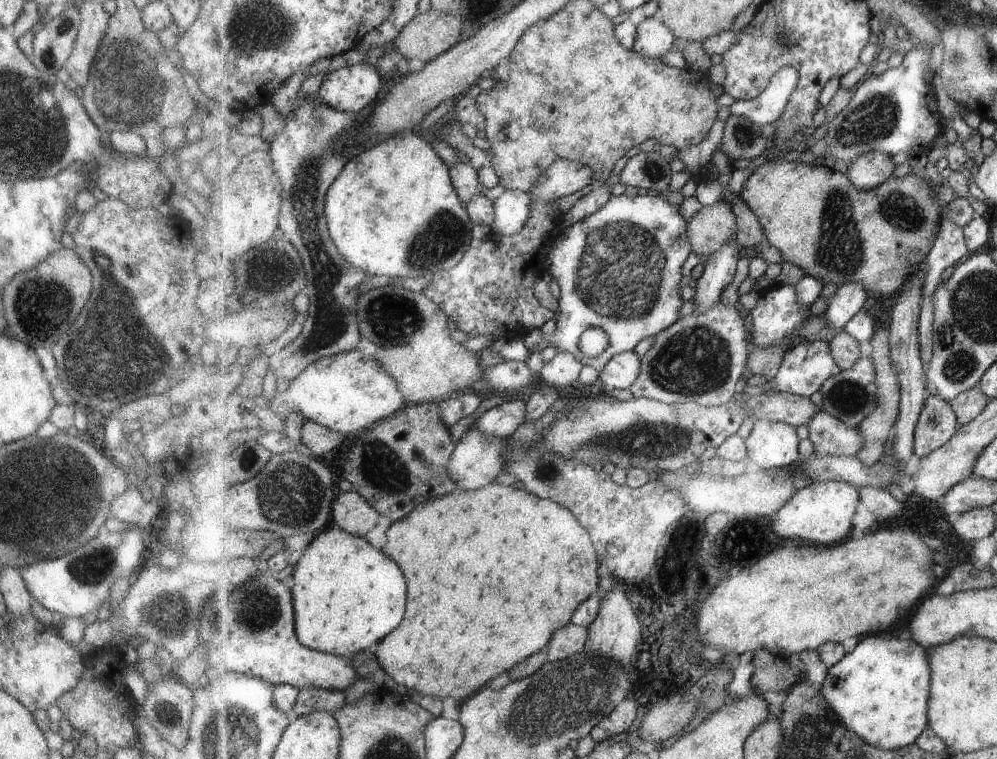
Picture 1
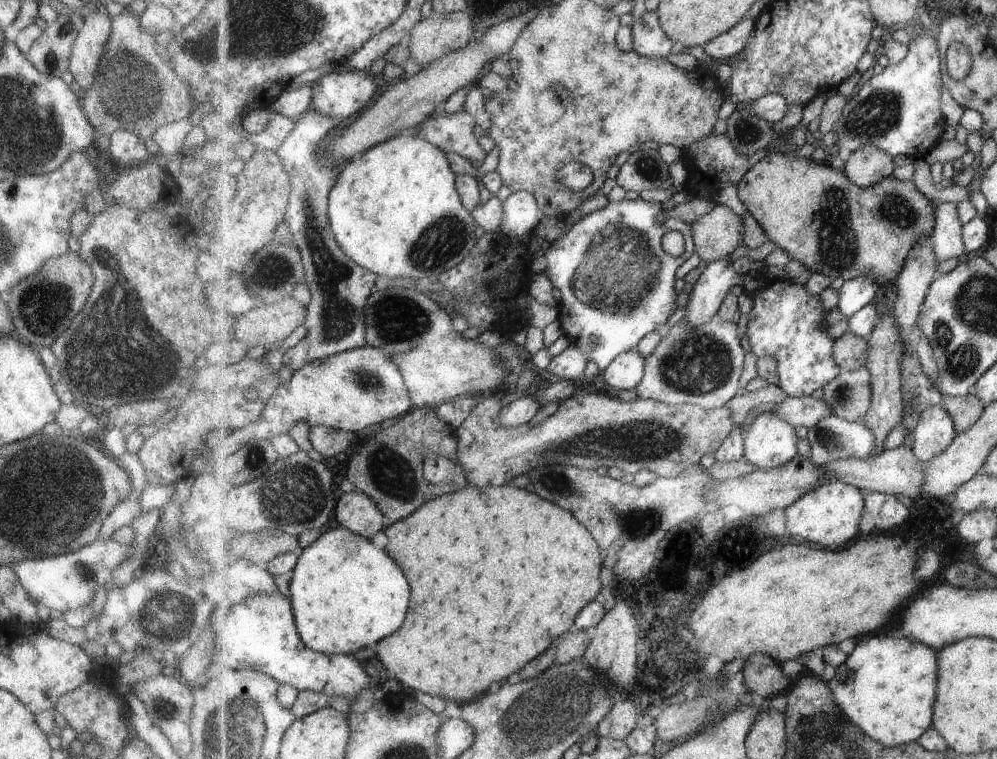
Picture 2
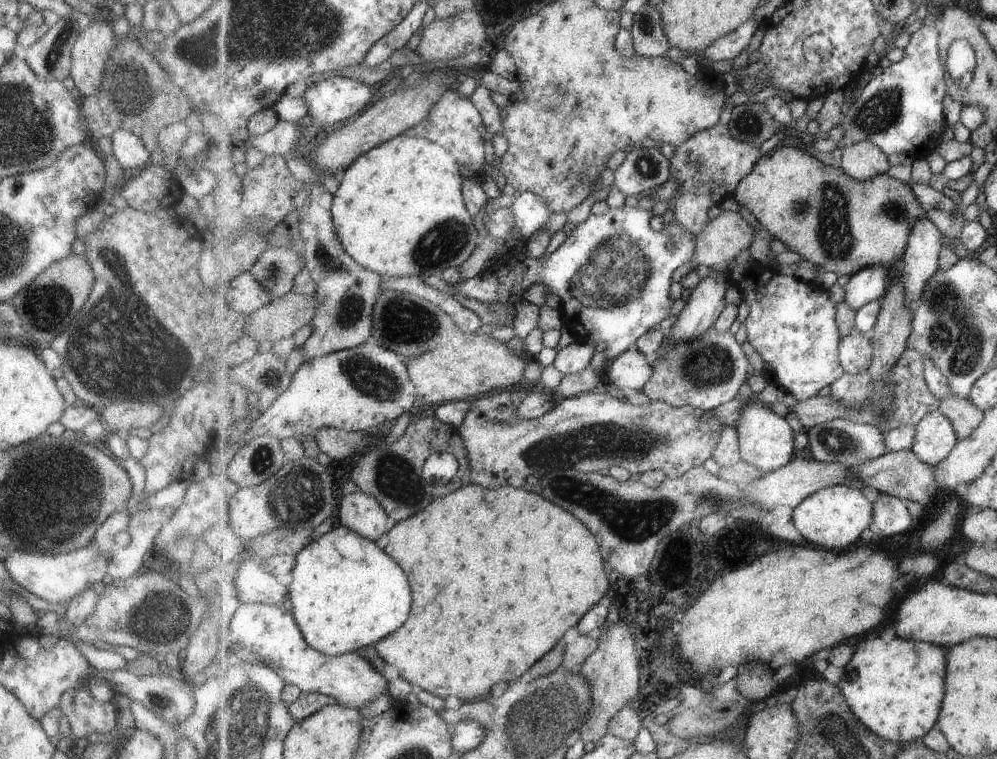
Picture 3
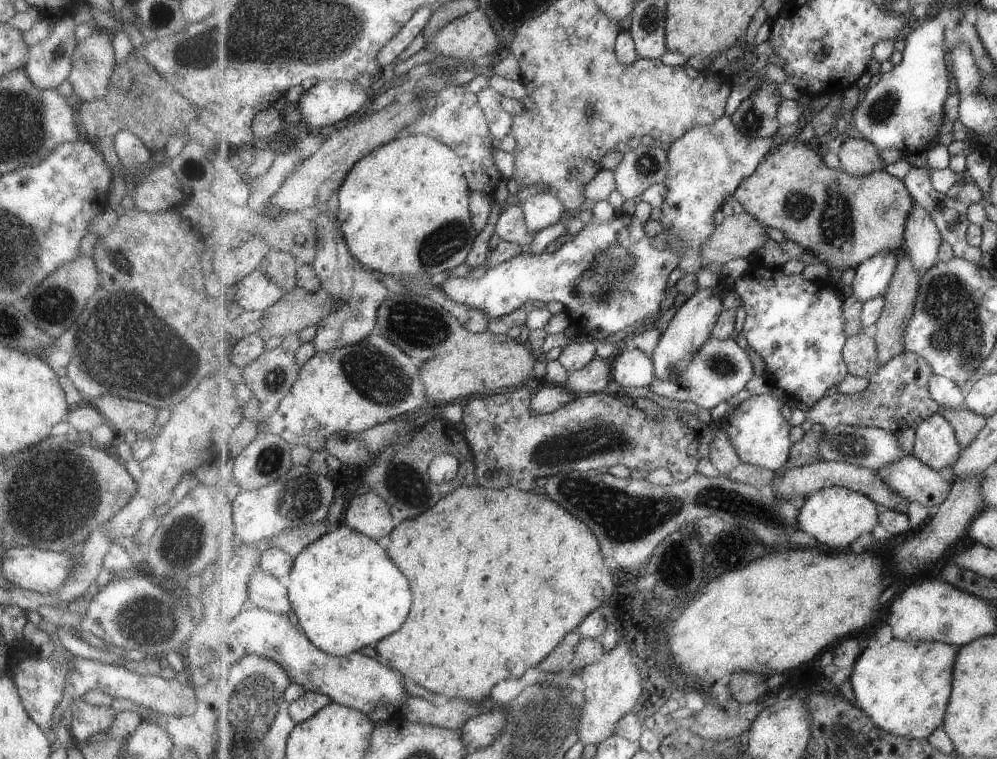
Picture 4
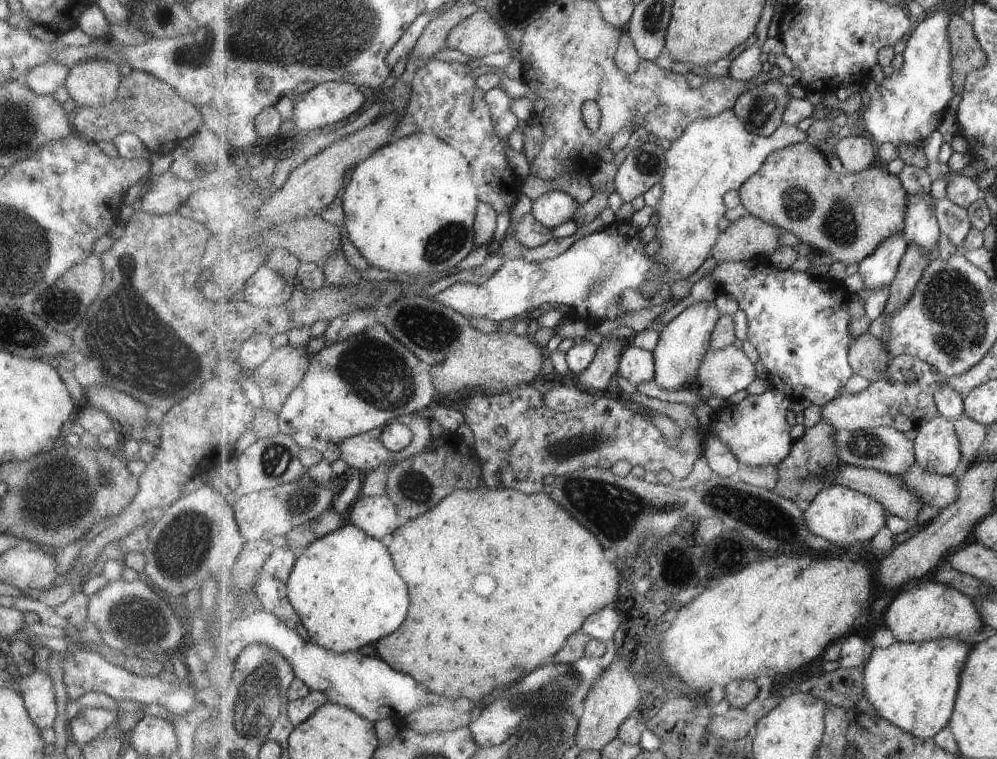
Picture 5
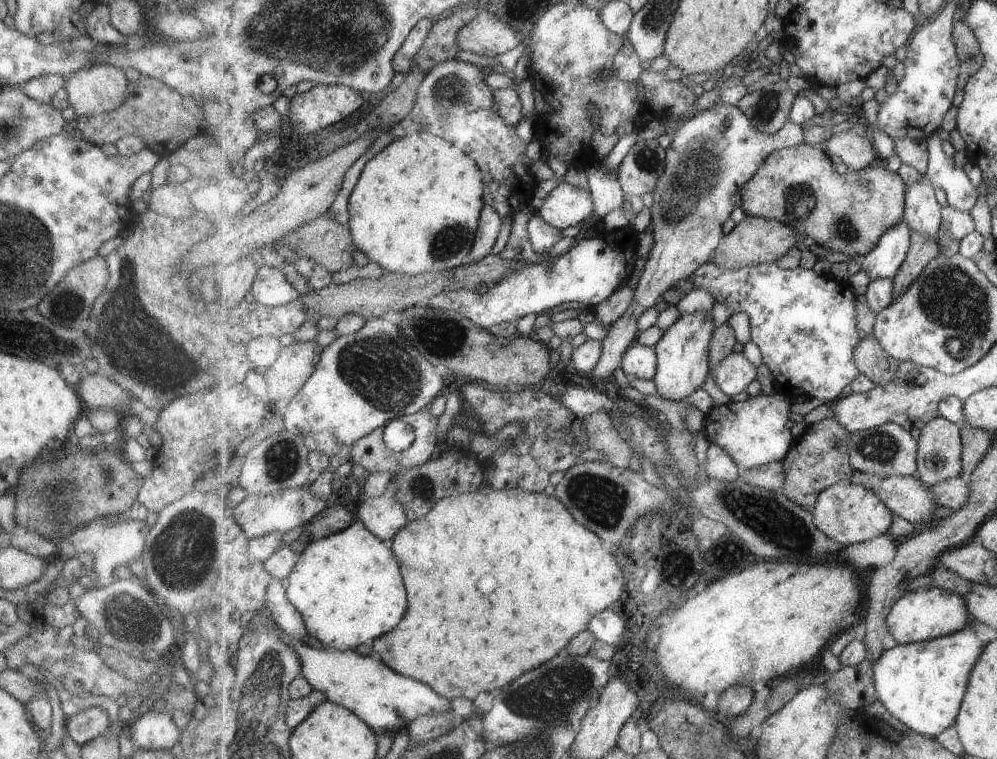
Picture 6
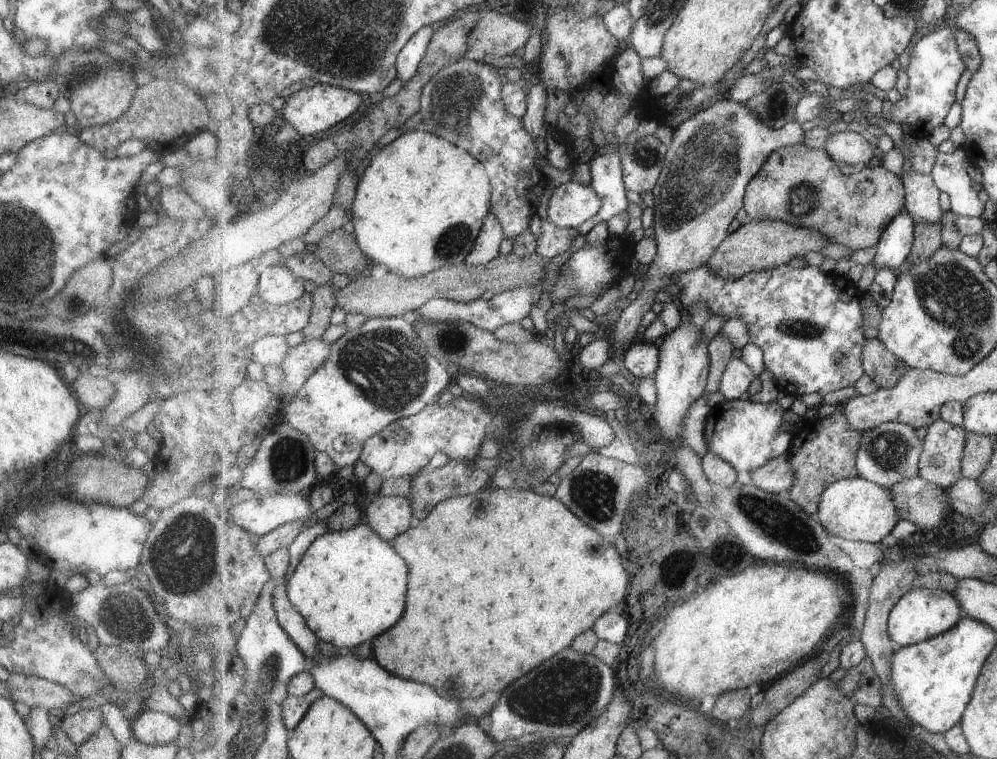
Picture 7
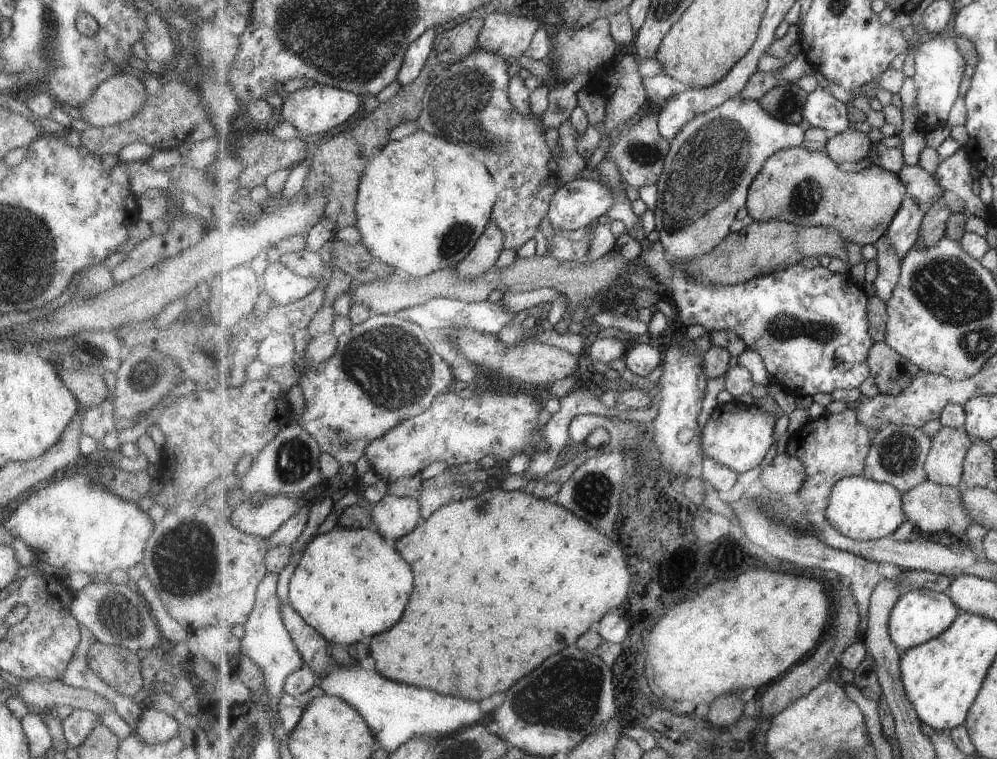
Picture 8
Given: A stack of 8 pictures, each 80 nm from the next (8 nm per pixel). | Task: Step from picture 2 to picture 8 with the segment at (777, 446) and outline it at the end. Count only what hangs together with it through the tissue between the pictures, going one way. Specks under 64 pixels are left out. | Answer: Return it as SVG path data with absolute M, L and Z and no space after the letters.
M736 400L717 404L702 430L704 455L739 474L753 468L757 470L775 444L775 422L775 416L755 404L746 405Z

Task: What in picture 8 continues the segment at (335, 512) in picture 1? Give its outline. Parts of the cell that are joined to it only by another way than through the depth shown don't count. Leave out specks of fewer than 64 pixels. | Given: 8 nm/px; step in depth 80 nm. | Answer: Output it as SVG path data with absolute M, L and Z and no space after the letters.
M385 495L371 506L374 529L385 538L398 541L419 526L422 507L419 498Z

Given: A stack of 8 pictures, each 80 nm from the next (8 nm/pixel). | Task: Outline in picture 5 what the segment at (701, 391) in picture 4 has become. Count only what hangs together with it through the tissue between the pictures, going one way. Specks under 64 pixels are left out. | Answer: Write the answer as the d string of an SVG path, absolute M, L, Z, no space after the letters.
M731 345L724 349L710 346L698 370L698 380L691 388L698 390L706 400L711 395L729 398L746 390L757 379L757 368L742 349Z

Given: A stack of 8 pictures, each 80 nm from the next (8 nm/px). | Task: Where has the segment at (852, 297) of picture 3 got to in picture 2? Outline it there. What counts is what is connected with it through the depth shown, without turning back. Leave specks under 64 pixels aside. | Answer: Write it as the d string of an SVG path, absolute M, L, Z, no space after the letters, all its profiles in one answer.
M866 276L844 281L839 289L837 307L846 317L850 318L877 298L879 285L877 281L874 281L874 278Z

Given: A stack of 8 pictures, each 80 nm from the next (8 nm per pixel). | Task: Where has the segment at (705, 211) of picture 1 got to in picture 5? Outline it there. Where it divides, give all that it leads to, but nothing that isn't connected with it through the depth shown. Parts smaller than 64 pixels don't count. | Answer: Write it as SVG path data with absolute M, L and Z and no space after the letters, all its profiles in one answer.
M746 214L729 223L729 226L719 236L712 256L717 262L731 261L732 263L749 263L753 258L767 259L780 247L779 234L781 234L780 226L764 221L755 215Z

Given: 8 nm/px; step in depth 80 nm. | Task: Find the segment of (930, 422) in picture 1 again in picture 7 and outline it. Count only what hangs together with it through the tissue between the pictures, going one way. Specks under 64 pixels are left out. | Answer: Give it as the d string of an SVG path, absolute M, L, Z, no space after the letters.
M940 418L927 431L920 476L944 489L957 484L962 476L962 460L969 432Z

